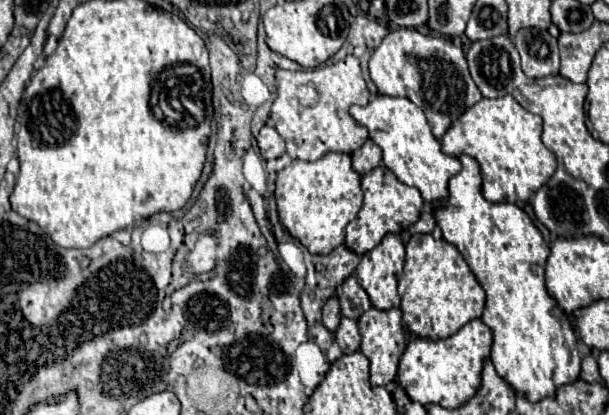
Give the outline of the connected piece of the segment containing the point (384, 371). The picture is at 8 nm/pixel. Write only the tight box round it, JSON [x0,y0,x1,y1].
[358,308,406,386]

